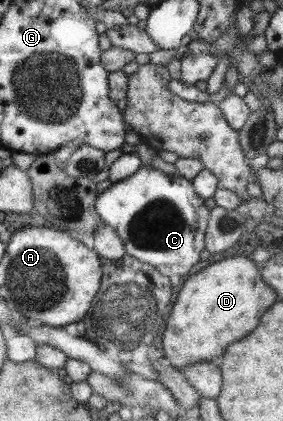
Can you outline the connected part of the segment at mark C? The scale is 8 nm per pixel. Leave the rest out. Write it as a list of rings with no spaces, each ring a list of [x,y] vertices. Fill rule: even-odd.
[[[142,166],[135,174],[112,183],[102,194],[98,194],[93,209],[101,218],[102,223],[114,230],[114,233],[127,255],[148,263],[148,266],[156,267],[161,275],[186,274],[196,262],[204,248],[204,230],[208,220],[208,208],[204,206],[202,198],[195,194],[191,181],[178,175],[168,175],[163,171],[155,170],[149,166]]]

